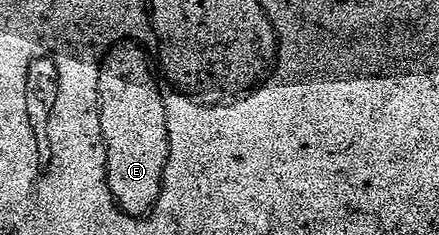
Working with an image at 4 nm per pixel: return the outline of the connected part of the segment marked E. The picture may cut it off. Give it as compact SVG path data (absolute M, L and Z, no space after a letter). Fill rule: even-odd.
M127 40L125 42L119 42L117 46L113 46L111 50L106 53L105 58L102 60L102 67L100 68L100 84L98 85L98 107L100 108L100 128L102 129L102 135L104 136L104 144L106 145L106 175L108 176L108 188L112 192L112 196L114 197L114 202L125 212L128 216L132 216L133 218L148 218L152 211L154 211L154 206L160 200L160 196L162 195L162 185L164 184L164 176L166 175L166 165L168 164L168 160L170 159L170 155L172 153L172 135L170 133L170 124L171 119L168 117L168 102L162 99L162 90L158 87L158 78L159 75L156 73L154 75L154 70L150 67L150 62L146 59L146 54L141 45L135 44L133 41Z

